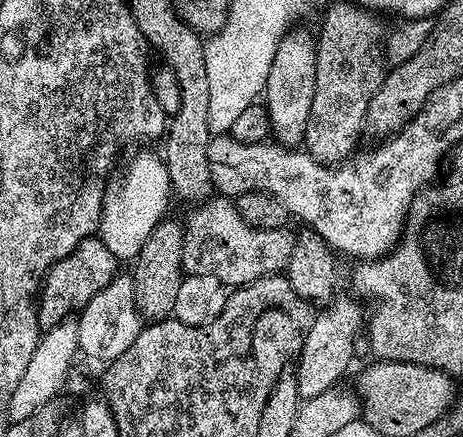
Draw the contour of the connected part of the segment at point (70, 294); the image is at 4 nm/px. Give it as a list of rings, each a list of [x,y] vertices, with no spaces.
[[[97,235],[83,239],[83,243],[79,243],[75,251],[71,251],[71,255],[56,261],[45,275],[37,302],[37,318],[42,330],[49,329],[84,309],[92,297],[99,295],[99,291],[103,291],[103,287],[107,287],[107,283],[118,276],[117,265],[119,258],[107,251]]]

